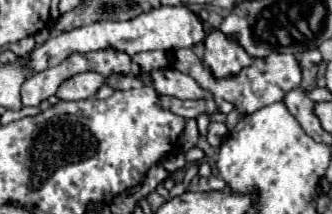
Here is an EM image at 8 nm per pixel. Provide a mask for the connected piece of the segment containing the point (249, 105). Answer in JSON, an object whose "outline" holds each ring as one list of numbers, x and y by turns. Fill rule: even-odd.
{"outline":[[181,48,181,50,175,50,175,62,173,66,183,72,183,74,189,74,191,78,195,78,195,82,213,94,213,98,221,98,221,100,227,100,231,104,237,106,237,110,233,110,229,116,227,116,227,128,231,130,239,118,243,114,251,114,263,106,269,106,273,102,281,102,285,98,285,94,293,88,297,88,301,84,301,68,299,68,299,62,293,54,279,54,279,52,271,52,269,56,265,58,253,58,253,64,243,68,239,74,231,74,231,76,225,76,225,78,215,78,211,74,211,70,199,60,199,56,191,50,191,48]]}

